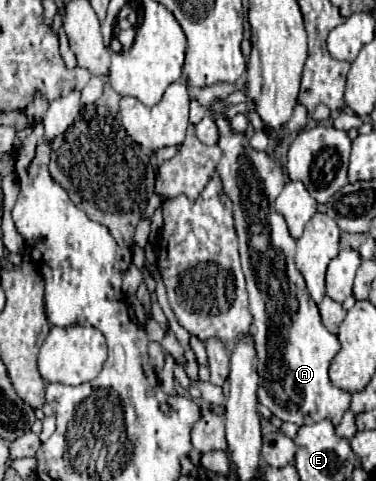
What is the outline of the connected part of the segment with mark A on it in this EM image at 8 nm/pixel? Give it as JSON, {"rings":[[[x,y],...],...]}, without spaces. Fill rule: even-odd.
{"rings":[[[216,99],[208,111],[220,133],[218,147],[222,149],[222,159],[218,161],[216,175],[222,181],[224,195],[232,201],[242,271],[248,283],[250,313],[254,317],[254,347],[260,375],[258,401],[282,421],[310,425],[328,417],[338,425],[350,407],[352,395],[330,383],[328,367],[340,351],[340,341],[320,321],[318,307],[310,299],[304,277],[294,263],[296,239],[274,207],[274,199],[282,191],[286,177],[272,153],[254,151],[246,135],[230,127],[224,99]]]}

